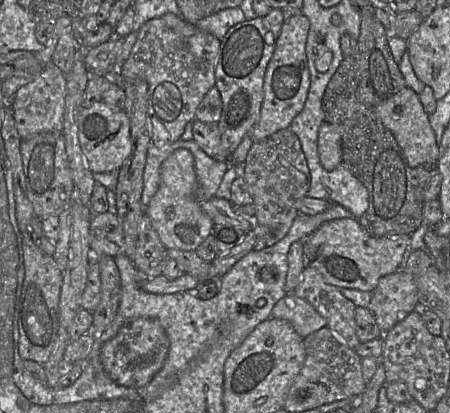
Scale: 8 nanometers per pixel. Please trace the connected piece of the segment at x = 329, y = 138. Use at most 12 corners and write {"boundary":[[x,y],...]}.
{"boundary":[[324,122],[318,135],[321,165],[343,162],[340,127]]}

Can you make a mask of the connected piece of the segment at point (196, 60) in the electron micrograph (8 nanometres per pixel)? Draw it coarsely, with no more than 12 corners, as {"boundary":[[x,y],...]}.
{"boundary":[[141,27],[124,80],[148,84],[152,144],[181,140],[215,87],[220,40]]}

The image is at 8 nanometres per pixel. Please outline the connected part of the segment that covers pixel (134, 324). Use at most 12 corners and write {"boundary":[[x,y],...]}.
{"boundary":[[136,318],[100,348],[109,377],[147,385],[169,338],[156,319]]}

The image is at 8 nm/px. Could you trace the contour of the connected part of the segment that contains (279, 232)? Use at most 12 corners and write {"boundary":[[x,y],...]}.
{"boundary":[[289,127],[254,142],[242,176],[254,223],[285,237],[311,174]]}

